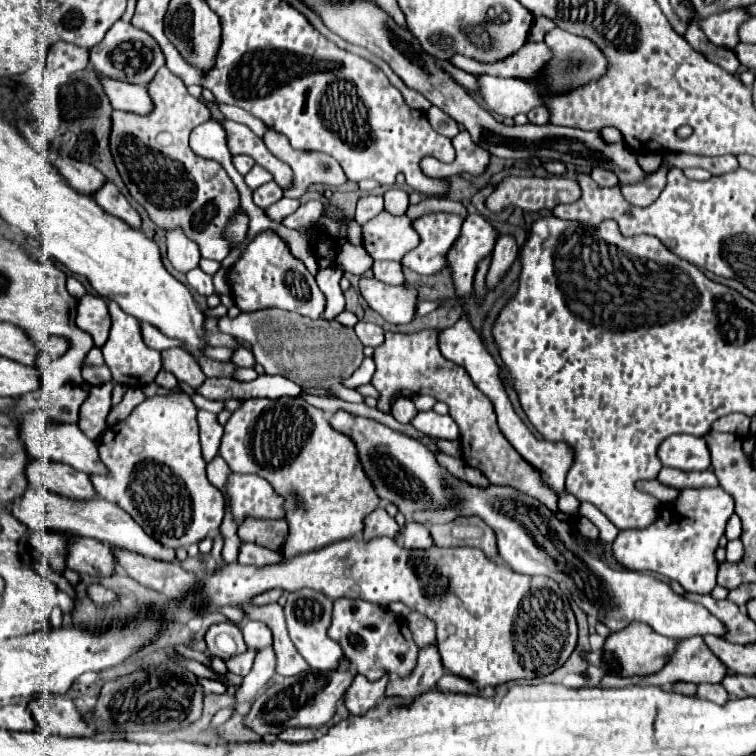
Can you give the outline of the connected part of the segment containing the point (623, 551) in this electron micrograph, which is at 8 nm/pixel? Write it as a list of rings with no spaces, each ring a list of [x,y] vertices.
[[[684,488],[672,504],[666,504],[658,520],[646,530],[620,532],[612,544],[614,556],[620,564],[632,570],[652,570],[670,580],[680,582],[686,592],[710,594],[716,586],[714,550],[724,534],[726,520],[732,516],[734,500],[728,492],[718,488]]]

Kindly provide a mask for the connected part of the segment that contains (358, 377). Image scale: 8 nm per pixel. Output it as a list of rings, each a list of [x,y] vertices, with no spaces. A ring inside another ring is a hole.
[[[364,358],[364,362],[360,364],[360,368],[348,380],[344,380],[344,386],[346,388],[356,388],[360,384],[370,382],[372,376],[374,376],[374,360],[372,358]]]

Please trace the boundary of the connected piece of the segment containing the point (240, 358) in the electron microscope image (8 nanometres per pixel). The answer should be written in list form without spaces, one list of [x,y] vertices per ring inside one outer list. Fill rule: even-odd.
[[[236,348],[234,350],[234,356],[232,356],[232,362],[236,366],[240,366],[240,368],[254,368],[256,366],[256,358],[246,348]]]

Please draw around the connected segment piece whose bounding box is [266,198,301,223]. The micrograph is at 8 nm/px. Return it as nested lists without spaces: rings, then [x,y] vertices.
[[[282,198],[272,204],[272,206],[266,210],[266,214],[270,214],[272,220],[281,223],[286,216],[294,213],[300,205],[297,199]]]

